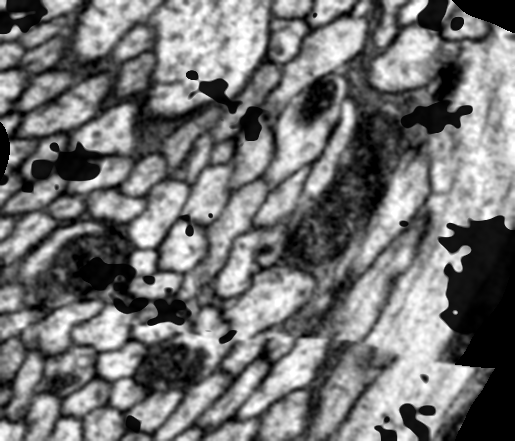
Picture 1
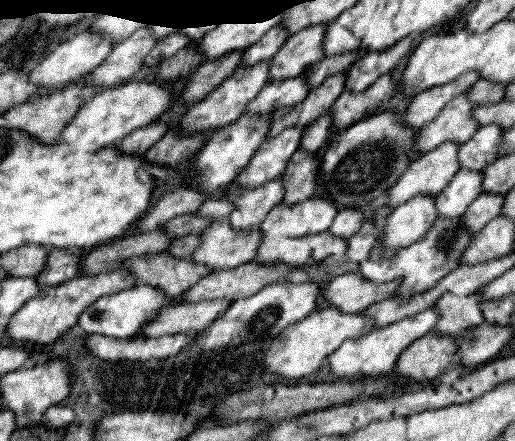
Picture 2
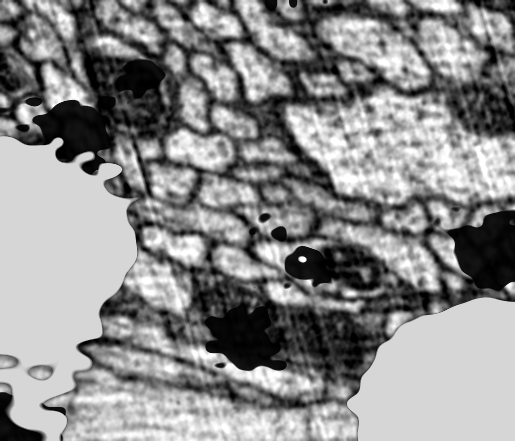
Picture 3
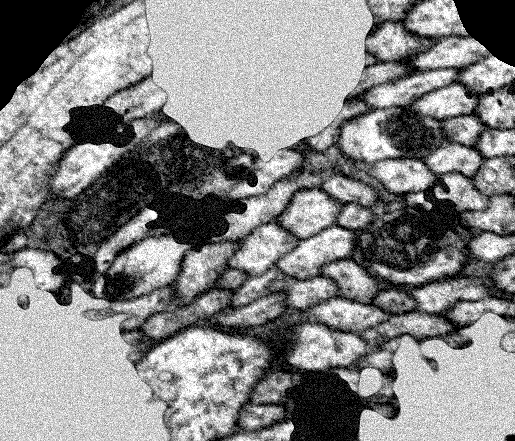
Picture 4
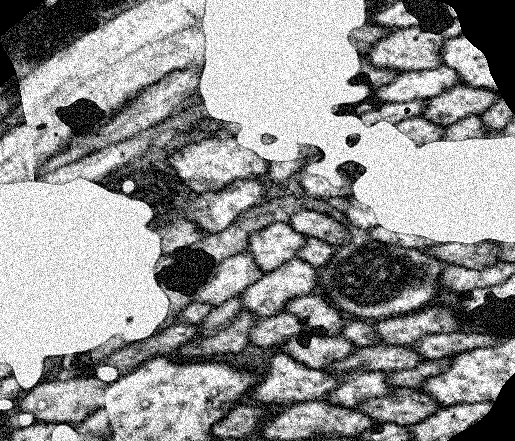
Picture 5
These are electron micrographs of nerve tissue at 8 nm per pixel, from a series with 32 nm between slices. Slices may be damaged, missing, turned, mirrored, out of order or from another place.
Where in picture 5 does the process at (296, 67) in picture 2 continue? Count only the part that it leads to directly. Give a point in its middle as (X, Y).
(404, 406)

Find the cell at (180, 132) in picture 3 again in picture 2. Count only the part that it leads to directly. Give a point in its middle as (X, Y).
(312, 216)

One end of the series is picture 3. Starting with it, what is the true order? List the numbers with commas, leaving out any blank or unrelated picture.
3, 5, 1, 4, 2

